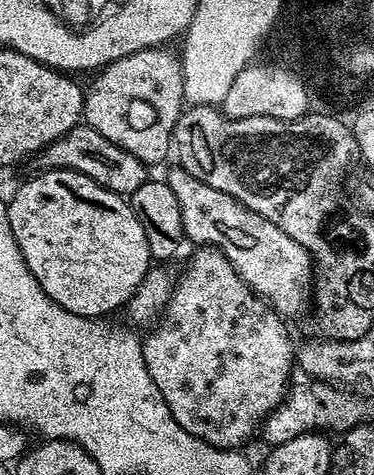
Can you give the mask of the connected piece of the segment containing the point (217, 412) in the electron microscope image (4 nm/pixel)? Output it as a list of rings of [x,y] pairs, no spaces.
[[[202,245],[194,250],[193,259],[186,264],[181,279],[177,283],[175,281],[172,283],[163,313],[159,318],[161,323],[149,335],[144,335],[145,367],[155,384],[155,388],[159,388],[171,416],[175,416],[175,420],[186,432],[196,438],[202,438],[204,442],[208,442],[210,446],[216,446],[219,450],[232,450],[241,448],[239,446],[243,445],[256,430],[258,433],[259,427],[265,419],[281,406],[290,393],[289,377],[292,376],[293,370],[295,371],[295,347],[293,348],[293,342],[289,339],[291,330],[286,319],[269,302],[261,298],[248,282],[241,278],[239,272],[221,250],[211,245]]]

